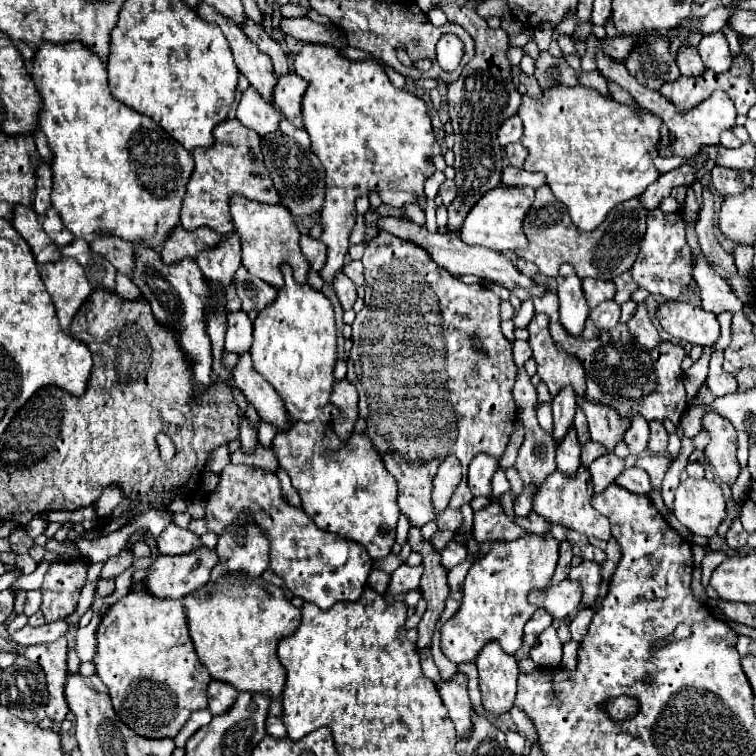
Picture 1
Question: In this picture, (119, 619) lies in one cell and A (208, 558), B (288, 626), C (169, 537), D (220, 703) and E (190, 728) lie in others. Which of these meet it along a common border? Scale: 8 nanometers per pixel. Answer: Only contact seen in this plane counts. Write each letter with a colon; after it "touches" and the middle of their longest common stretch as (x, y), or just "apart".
A: touches (157, 597)
B: touches (192, 641)
C: apart
D: touches (206, 694)
E: touches (188, 719)

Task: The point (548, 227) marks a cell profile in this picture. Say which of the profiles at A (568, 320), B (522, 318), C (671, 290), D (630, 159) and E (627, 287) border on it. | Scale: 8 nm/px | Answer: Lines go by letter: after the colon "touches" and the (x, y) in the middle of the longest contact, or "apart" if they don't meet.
A: touches (572, 267)
B: apart
C: touches (640, 240)
D: touches (570, 216)
E: touches (620, 274)

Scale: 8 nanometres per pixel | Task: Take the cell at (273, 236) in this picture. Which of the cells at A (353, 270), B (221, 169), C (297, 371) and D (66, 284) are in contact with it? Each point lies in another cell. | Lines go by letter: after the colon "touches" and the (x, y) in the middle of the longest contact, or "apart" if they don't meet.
A: apart
B: touches (246, 199)
C: touches (292, 276)
D: apart

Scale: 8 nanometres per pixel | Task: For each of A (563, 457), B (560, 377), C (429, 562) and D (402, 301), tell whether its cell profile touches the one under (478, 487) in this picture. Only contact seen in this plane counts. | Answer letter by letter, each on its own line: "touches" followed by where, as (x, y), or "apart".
A: apart
B: apart
C: apart
D: touches (468, 466)

